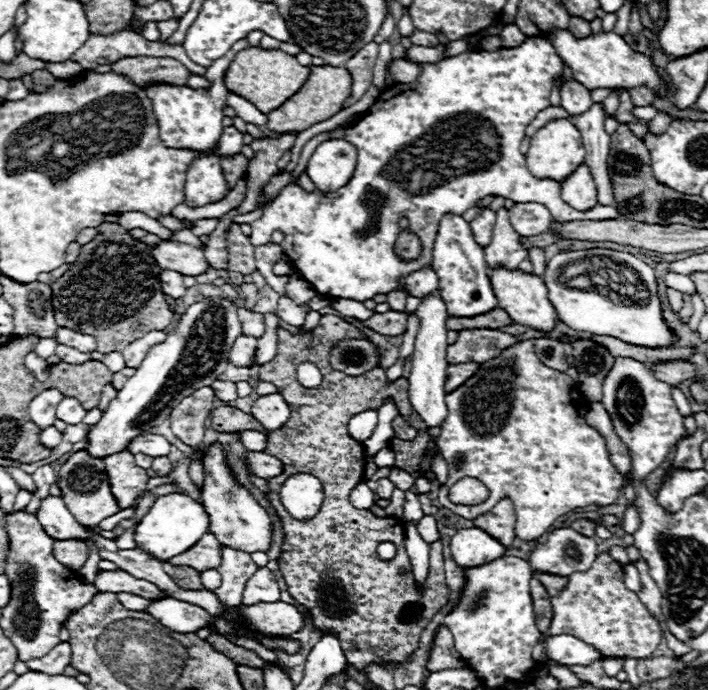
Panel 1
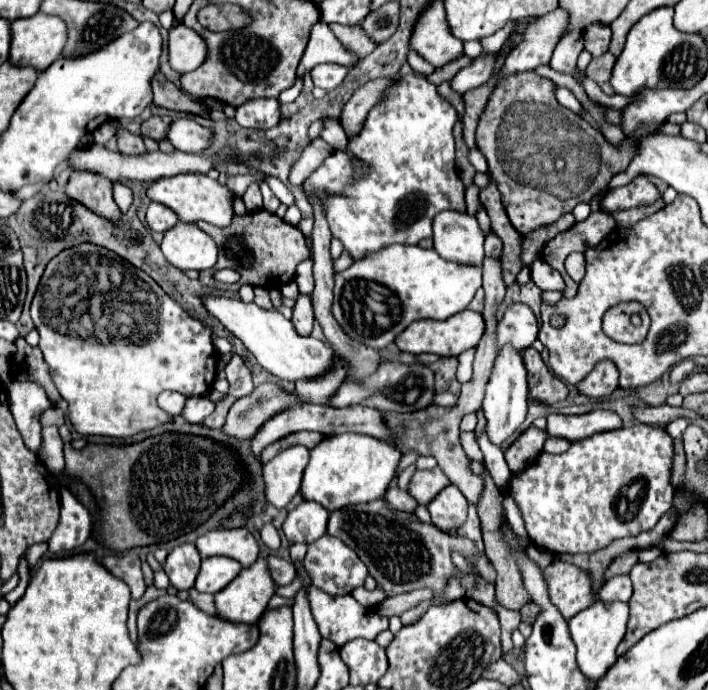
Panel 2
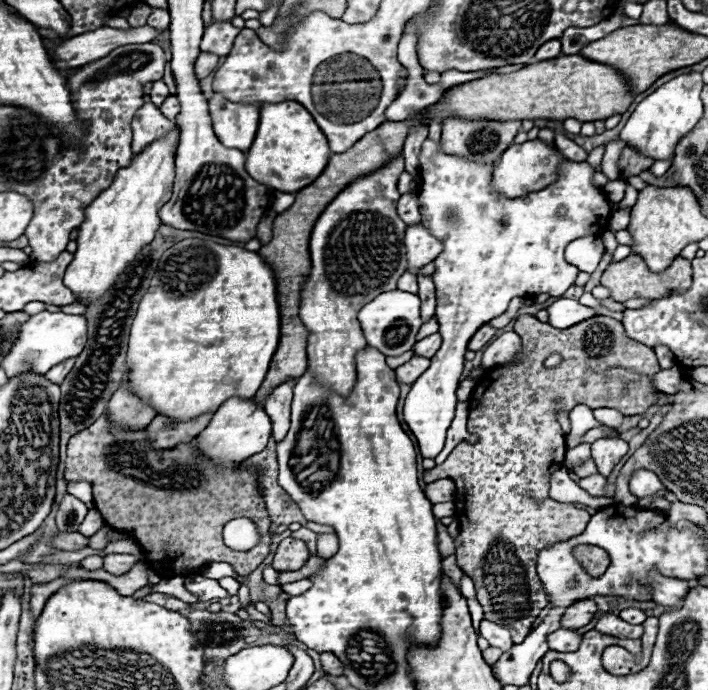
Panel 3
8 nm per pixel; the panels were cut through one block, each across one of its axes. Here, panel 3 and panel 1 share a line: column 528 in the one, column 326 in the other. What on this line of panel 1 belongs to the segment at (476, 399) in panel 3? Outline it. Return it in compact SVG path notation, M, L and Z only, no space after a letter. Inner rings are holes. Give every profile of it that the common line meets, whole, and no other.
M330 314L322 316L320 324L306 334L292 336L280 328L280 348L274 360L258 368L258 376L260 380L272 382L292 408L292 416L284 428L264 432L268 436L266 452L284 464L284 472L270 480L268 492L268 500L276 508L284 528L282 552L290 552L280 556L282 576L288 584L290 596L308 608L314 624L322 632L334 632L342 642L354 642L346 644L344 650L348 664L364 670L372 664L406 660L416 650L424 626L440 610L440 606L446 604L448 588L442 576L444 556L440 540L430 546L430 574L426 580L426 592L420 596L416 592L416 580L404 547L402 522L394 516L378 518L370 510L358 510L348 500L350 488L364 480L364 446L348 436L348 420L352 416L366 410L378 410L390 398L400 412L392 422L398 438L390 440L390 450L396 456L394 466L408 472L420 474L420 462L430 436L426 432L426 422L414 412L408 400L408 378L388 382L382 366L364 372L362 376L344 376L334 372L328 362L330 350L346 338L368 340L358 328L344 322L340 316ZM306 360L314 362L322 372L322 382L316 388L304 388L296 378L298 364ZM414 428L418 430L417 436ZM300 472L316 476L324 486L322 508L318 516L306 522L292 518L278 496L280 486ZM380 542L392 542L396 546L396 556L392 560L378 558L376 548ZM400 570L404 570L404 574Z

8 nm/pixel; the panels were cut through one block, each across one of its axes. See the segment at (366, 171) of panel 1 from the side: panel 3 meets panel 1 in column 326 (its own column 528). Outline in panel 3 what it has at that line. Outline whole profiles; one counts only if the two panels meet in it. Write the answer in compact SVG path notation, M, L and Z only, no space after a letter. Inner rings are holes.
M426 140L424 142L424 148L420 152L420 166L418 166L418 172L420 172L420 190L418 190L418 204L420 204L420 214L422 214L422 224L424 228L428 228L428 232L432 232L436 238L444 240L444 250L440 252L440 256L434 260L434 274L432 274L432 280L436 284L436 320L440 324L438 332L442 336L442 346L440 350L436 352L436 356L432 358L432 364L430 368L412 384L412 390L408 392L406 400L404 400L404 422L408 424L410 432L416 436L418 440L418 446L420 446L420 454L424 458L436 458L438 452L442 450L444 446L444 440L446 440L446 430L454 418L454 408L456 408L456 390L458 390L458 384L460 384L460 376L462 376L462 364L464 364L464 352L468 350L468 340L474 336L474 332L484 326L486 322L490 322L492 318L498 318L500 314L506 312L508 304L512 298L516 296L532 296L532 294L550 294L550 296L562 296L576 280L576 274L580 272L576 266L568 264L566 258L564 258L564 250L566 250L566 244L570 244L572 240L576 238L582 238L582 236L588 236L588 234L602 234L606 232L608 228L608 218L610 218L610 210L608 210L608 200L602 192L602 188L596 188L592 184L592 166L588 162L570 162L570 160L564 161L560 168L558 168L558 178L554 184L550 184L548 188L544 190L538 190L538 192L528 192L526 196L518 196L518 198L506 198L506 196L500 196L498 192L492 192L490 190L490 170L492 170L492 164L476 164L474 160L460 160L460 156L446 156L440 152L440 140Z

